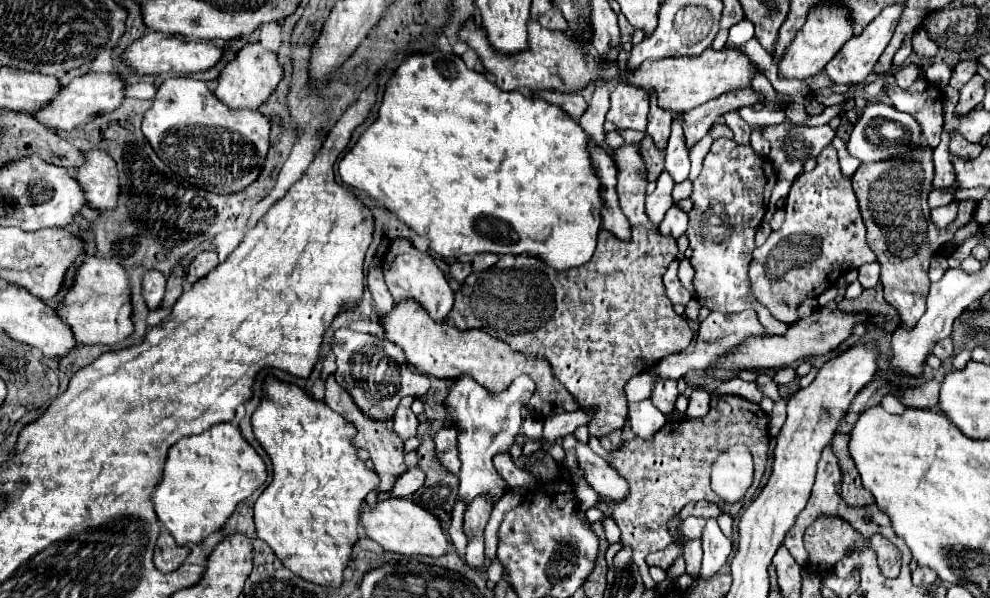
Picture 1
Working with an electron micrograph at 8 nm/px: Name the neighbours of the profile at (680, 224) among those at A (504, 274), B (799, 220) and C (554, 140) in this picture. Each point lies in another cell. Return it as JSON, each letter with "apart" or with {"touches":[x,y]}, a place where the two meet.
{"A":{"touches":[664,234]},"B":"apart","C":"apart"}

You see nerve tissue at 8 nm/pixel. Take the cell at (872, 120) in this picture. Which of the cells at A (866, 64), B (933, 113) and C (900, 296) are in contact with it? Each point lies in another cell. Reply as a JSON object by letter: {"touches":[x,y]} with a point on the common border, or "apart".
{"A":"apart","B":{"touches":[910,117]},"C":{"touches":[894,156]}}

